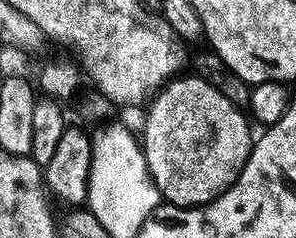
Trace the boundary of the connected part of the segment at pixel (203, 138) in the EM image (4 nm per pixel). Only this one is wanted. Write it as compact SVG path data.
M179 75L174 79L168 80L167 84L150 98L149 104L146 106L146 109L148 108L147 118L143 121L143 141L141 140L141 148L147 160L147 170L151 172L151 178L155 181L159 196L166 204L182 205L184 207L202 207L208 205L210 201L214 201L215 198L220 197L237 180L239 172L245 167L247 157L251 153L253 133L251 137L251 129L247 126L247 121L249 122L248 114L240 106L234 105L229 99L225 99L225 95L221 95L221 91L217 91L217 87L208 78L206 81L203 77L187 76Z

